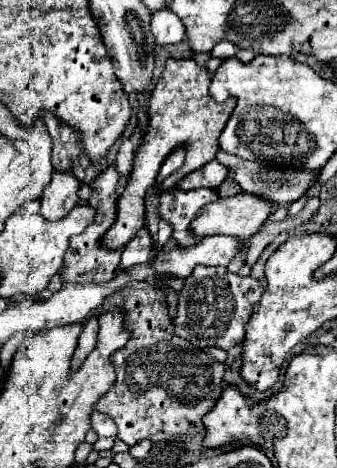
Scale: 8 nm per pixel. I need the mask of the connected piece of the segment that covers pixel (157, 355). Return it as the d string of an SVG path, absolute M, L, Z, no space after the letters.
M130 284L122 292L106 298L102 310L120 310L124 314L124 328L130 332L130 340L126 342L126 346L122 346L110 356L110 362L116 370L116 380L106 392L106 396L102 396L96 402L96 410L108 414L116 422L118 438L132 446L144 438L152 442L162 442L170 440L170 436L176 434L194 436L202 432L202 416L216 404L222 392L224 364L214 360L208 352L194 348L188 340L178 338L174 334L172 318L166 308L166 296L154 292L152 284Z

